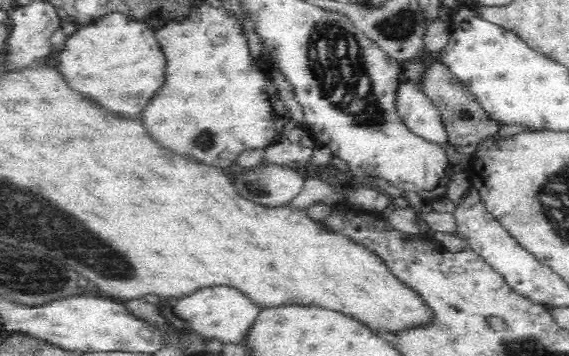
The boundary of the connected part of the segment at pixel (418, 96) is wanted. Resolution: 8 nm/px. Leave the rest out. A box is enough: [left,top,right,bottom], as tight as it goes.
[396,80,449,147]

